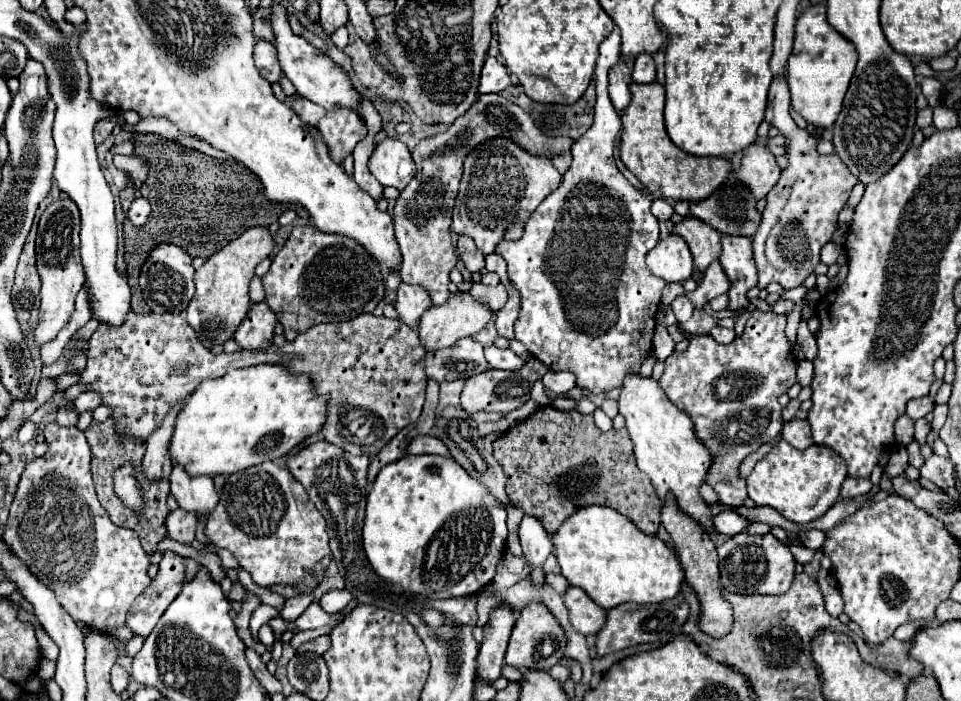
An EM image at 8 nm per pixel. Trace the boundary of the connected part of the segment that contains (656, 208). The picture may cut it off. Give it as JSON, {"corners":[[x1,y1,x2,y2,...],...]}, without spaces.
{"corners":[[658,197,652,203,652,213,654,213,654,217,658,221,668,221,672,217,672,213,674,213,674,207,672,207,672,203,668,203,662,197]]}

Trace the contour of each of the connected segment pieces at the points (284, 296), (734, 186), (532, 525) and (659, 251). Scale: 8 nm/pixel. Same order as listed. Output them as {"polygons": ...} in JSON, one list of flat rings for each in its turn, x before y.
{"polygons":[[[314,225,294,227,262,281,266,303,282,323,288,341,312,325,348,321,362,313,370,313,386,291,380,265,372,261,372,255,358,241,322,233]],[[732,171,728,181,724,185,720,185,708,199,692,203,690,215,698,217,700,221,708,223,710,227,714,227,720,233,748,235,748,237,752,237,756,233,756,229,760,225,760,217,762,217,762,213,756,209,756,197,752,197,752,191,744,183,740,183,740,179,736,177,736,171]],[[532,515,522,517,520,543,522,543,524,557,532,563,530,575,534,577,534,583,540,585,544,581,544,571,542,571,540,565,554,551,554,545,550,541,550,535,546,533,544,525,540,525,540,521,536,517,532,517]],[[670,233,666,239,662,239,648,253,646,263,648,263,648,269,656,277,662,277,668,283,686,281,692,277,692,271,694,271,692,253,690,253,686,241,674,233]]]}

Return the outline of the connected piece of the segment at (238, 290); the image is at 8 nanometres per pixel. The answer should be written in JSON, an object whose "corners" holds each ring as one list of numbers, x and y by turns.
{"corners":[[250,227,238,239,230,241,218,253,214,253,206,263,196,269,194,283,196,293,186,309,186,321,198,333,202,345,208,349,216,343,226,343,234,337,234,331,242,323,250,307,248,287,254,277,256,265,266,259,274,249,274,237,268,227]]}

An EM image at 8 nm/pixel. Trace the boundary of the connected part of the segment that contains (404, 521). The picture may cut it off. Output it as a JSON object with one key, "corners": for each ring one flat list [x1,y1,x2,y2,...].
{"corners":[[404,455,402,459,386,465,376,481,371,483,366,500,364,519,364,551,374,571,416,595,430,599,462,597,480,591,492,581,498,561,506,549,506,509,450,457,436,455]]}

